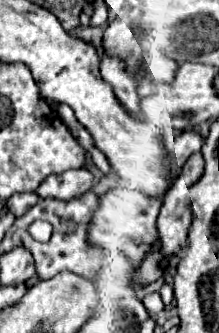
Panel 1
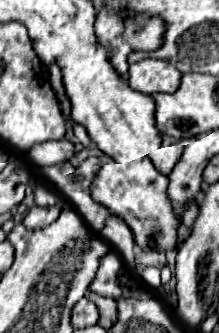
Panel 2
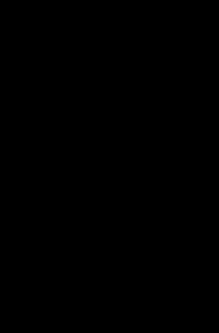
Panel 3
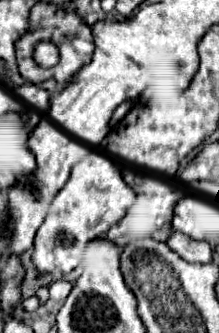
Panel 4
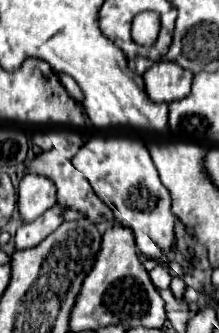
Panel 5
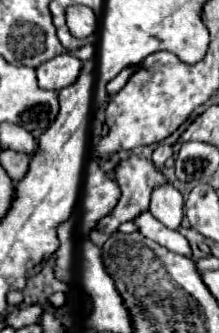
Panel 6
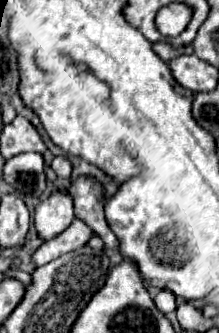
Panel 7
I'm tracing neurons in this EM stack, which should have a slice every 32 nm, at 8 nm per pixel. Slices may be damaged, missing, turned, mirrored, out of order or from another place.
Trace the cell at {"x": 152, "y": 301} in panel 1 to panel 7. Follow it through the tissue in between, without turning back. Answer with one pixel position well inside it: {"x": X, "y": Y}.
{"x": 167, "y": 304}

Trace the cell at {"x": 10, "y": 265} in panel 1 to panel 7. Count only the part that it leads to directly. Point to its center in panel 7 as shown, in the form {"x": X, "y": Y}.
{"x": 51, "y": 217}

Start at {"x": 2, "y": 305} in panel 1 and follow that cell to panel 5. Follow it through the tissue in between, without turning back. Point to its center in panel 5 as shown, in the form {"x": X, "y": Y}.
{"x": 29, "y": 236}

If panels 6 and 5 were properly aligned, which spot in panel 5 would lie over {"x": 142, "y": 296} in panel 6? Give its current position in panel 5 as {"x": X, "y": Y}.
{"x": 58, "y": 293}

